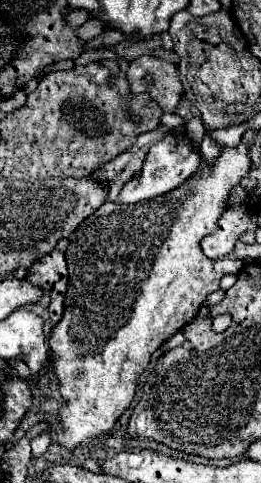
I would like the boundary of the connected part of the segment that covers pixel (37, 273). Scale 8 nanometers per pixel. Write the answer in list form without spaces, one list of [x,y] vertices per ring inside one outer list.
[[[62,251],[48,253],[42,261],[36,261],[26,275],[26,281],[44,287],[50,293],[50,325],[56,327],[64,315],[64,299],[68,287],[69,273]]]

